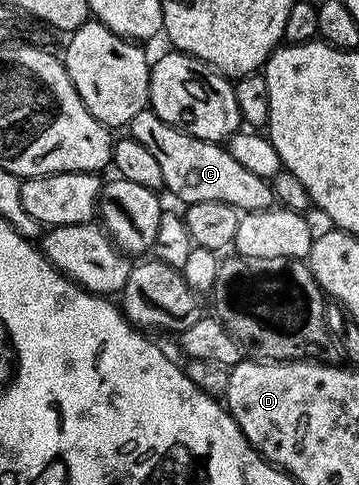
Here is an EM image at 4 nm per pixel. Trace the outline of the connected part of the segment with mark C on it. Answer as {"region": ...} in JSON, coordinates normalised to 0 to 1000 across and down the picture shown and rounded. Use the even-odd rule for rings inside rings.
{"region":[[[418,223],[382,231],[359,254],[359,282],[382,289],[432,328],[448,346],[454,381],[479,392],[510,421],[560,412],[616,412],[649,421],[671,437],[691,433],[752,433],[769,423],[766,394],[752,373],[727,363],[705,363],[632,311],[630,299],[574,293],[549,280],[526,280],[515,270],[482,264],[448,247]]]}

